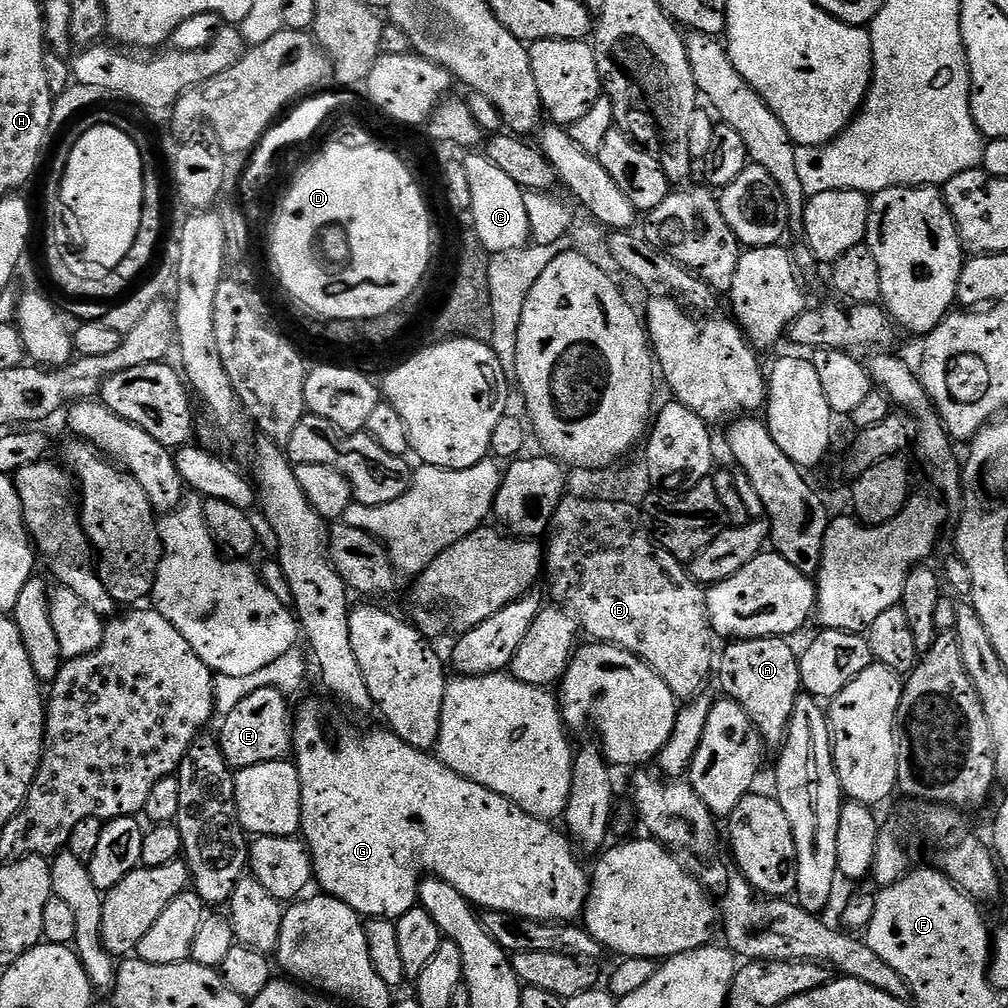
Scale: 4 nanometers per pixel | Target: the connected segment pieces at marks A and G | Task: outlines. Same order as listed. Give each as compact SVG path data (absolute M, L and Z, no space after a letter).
M767 636L761 640L733 640L727 645L724 657L718 660L718 676L720 672L720 684L724 687L723 695L729 700L738 702L742 710L748 712L752 719L761 741L765 745L783 745L784 733L788 730L788 722L792 717L794 702L802 695L800 686L800 661L797 649L792 649L787 639L779 636Z
M304 708L301 712L295 713L292 750L302 786L300 826L303 839L308 846L308 852L312 855L314 880L317 885L320 883L319 891L321 893L340 899L346 906L352 907L361 917L383 918L395 922L399 916L406 914L406 910L417 907L422 874L427 874L429 877L444 880L450 886L454 886L454 890L458 890L458 894L465 896L469 904L480 910L505 912L506 914L514 914L518 918L537 920L547 924L576 922L583 917L584 904L588 901L590 872L587 867L584 869L576 861L577 853L574 851L574 845L559 827L556 829L556 826L553 826L549 821L539 820L526 814L526 810L522 810L517 804L510 802L510 798L502 798L502 794L494 794L494 790L486 790L482 786L478 786L478 782L467 780L462 774L450 770L432 752L419 752L414 746L402 742L402 738L395 736L392 731L383 731L372 732L369 736L344 736L337 742L335 748L328 741L328 736L324 733L324 724L314 709Z

